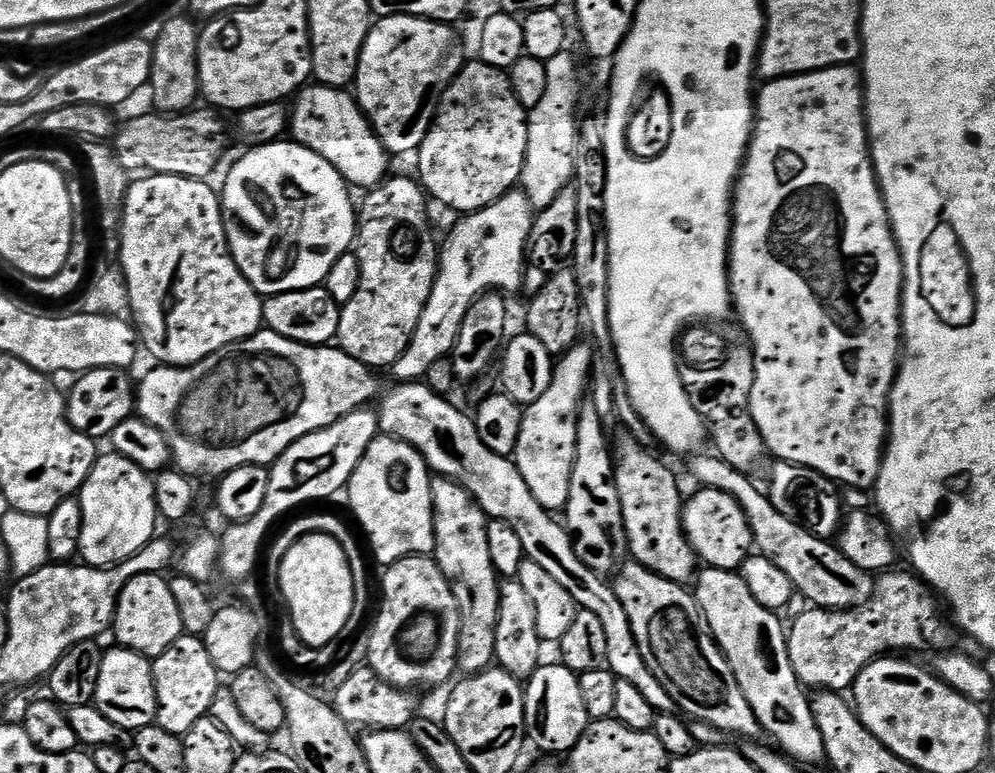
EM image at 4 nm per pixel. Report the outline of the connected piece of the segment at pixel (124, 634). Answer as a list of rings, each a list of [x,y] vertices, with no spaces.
[[[154,574],[130,578],[130,582],[126,582],[126,590],[122,590],[120,601],[116,603],[116,618],[112,621],[111,631],[116,632],[115,643],[119,647],[129,648],[149,658],[170,650],[176,639],[185,635],[185,630],[168,580],[163,575]]]

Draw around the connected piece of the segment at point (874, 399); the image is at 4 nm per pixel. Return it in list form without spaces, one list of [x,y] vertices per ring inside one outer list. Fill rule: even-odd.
[[[843,64],[797,76],[783,76],[777,80],[767,81],[763,87],[761,92],[759,89],[754,100],[756,123],[752,126],[752,140],[748,143],[748,154],[744,158],[744,166],[740,170],[732,198],[732,242],[728,250],[728,284],[732,287],[732,307],[735,315],[740,315],[740,324],[745,328],[743,331],[746,333],[748,343],[752,345],[752,357],[754,358],[754,390],[750,390],[748,409],[754,418],[754,426],[758,426],[758,434],[762,434],[765,449],[771,455],[773,452],[776,460],[785,460],[788,464],[797,464],[814,470],[840,486],[845,484],[848,488],[872,490],[876,487],[876,479],[884,461],[884,449],[888,442],[888,399],[892,393],[892,384],[896,381],[896,372],[900,369],[902,351],[900,305],[904,302],[904,263],[900,257],[900,248],[896,244],[896,235],[892,233],[892,223],[888,220],[884,195],[880,193],[880,183],[876,180],[876,167],[872,164],[872,149],[868,143],[868,121],[864,119],[864,78],[859,67]]]

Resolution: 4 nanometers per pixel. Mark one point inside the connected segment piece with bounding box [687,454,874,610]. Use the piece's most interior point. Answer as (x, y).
(816, 568)

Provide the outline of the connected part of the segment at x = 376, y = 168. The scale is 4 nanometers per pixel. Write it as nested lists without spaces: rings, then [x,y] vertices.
[[[308,86],[295,97],[294,103],[290,108],[290,136],[295,143],[326,158],[326,162],[337,168],[353,189],[371,190],[384,183],[389,175],[390,154],[376,137],[372,123],[365,118],[351,91]]]

